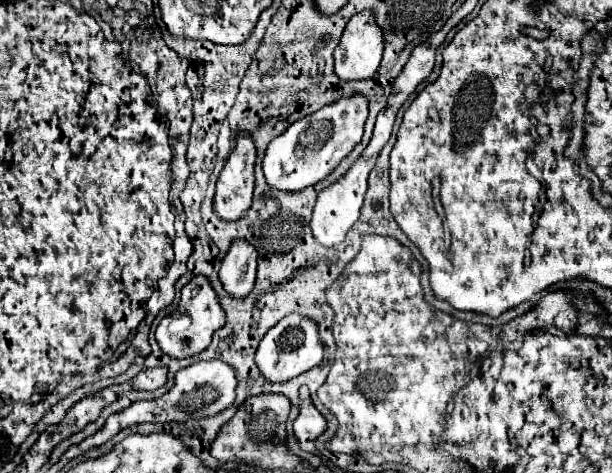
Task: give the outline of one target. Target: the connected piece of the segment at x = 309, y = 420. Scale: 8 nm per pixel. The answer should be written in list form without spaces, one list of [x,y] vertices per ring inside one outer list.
[[[303,385],[299,389],[299,415],[293,421],[293,431],[297,437],[297,443],[303,451],[313,451],[313,439],[325,431],[325,419],[311,403],[309,389]]]

